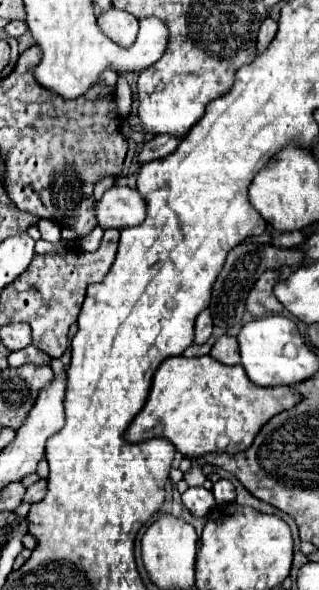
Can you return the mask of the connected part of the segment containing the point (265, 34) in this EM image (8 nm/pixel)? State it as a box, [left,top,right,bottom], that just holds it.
[257,17,277,53]

